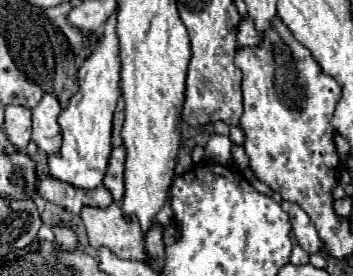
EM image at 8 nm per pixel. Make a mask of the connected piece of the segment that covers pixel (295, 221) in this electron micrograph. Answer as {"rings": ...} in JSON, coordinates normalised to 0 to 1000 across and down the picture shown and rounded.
{"rings":[[[802,728],[796,750],[802,750],[802,764],[819,779],[819,793],[824,793],[830,851],[836,851],[841,880],[847,880],[875,924],[909,917],[915,873],[904,866],[898,830],[892,830],[892,815],[881,808],[881,793],[870,786],[870,772],[864,772],[841,736],[824,736],[824,728]]]}

